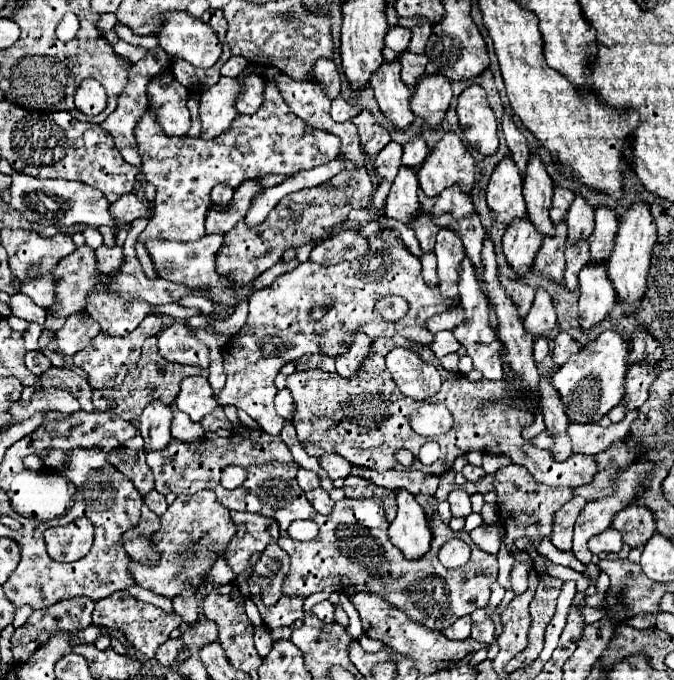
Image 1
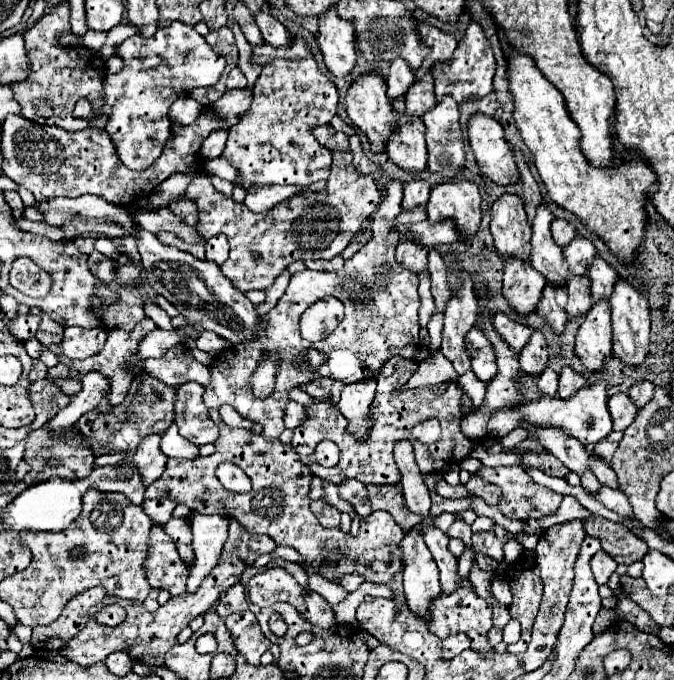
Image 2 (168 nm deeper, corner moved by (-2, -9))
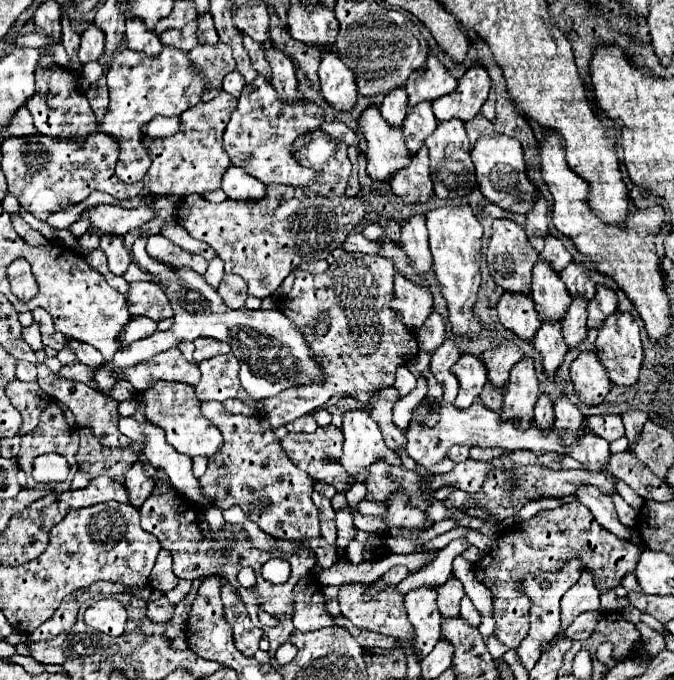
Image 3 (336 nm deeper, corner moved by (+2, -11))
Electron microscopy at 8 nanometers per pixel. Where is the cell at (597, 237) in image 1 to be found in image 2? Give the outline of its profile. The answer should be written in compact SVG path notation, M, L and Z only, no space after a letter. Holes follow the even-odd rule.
M595 257L591 269L589 269L589 279L591 279L591 297L593 301L601 301L601 299L609 299L615 287L617 271L607 265L601 257Z

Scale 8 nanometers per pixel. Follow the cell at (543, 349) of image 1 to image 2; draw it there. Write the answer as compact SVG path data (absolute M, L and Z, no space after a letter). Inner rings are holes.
M545 369L541 375L539 375L539 381L537 381L537 387L541 391L543 397L557 397L557 375L553 369Z

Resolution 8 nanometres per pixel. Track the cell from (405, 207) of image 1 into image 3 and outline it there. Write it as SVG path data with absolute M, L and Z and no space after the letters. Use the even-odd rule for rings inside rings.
M395 271L395 299L391 305L403 315L407 327L417 331L423 325L423 319L431 313L433 297L427 287L417 285Z

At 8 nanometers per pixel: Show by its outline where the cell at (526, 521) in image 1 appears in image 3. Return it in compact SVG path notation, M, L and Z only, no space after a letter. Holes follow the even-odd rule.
M467 459L463 463L457 463L453 471L443 473L443 475L427 475L425 481L429 483L429 489L439 489L443 485L457 485L459 489L467 493L477 493L481 490L487 473L489 473L491 463Z

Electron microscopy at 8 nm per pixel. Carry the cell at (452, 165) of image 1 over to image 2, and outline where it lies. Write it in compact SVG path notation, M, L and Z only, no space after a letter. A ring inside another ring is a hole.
M453 181L437 185L431 189L431 197L427 203L429 223L435 225L451 217L451 221L459 225L459 233L463 233L463 239L471 239L481 225L479 205L481 197L473 181Z

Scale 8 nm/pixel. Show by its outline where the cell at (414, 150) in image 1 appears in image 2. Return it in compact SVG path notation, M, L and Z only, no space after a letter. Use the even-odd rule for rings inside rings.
M425 181L407 183L405 185L405 193L403 193L403 201L401 201L403 211L411 211L415 207L425 207L429 191L431 191L431 185L425 183Z

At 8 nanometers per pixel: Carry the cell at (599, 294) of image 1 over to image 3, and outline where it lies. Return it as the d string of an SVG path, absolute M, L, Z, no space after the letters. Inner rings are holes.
M581 351L579 357L571 363L571 379L579 399L587 405L601 403L611 389L611 381L603 363L599 361L597 351Z

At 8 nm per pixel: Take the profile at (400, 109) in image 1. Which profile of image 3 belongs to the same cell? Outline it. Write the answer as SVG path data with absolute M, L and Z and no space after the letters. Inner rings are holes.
M423 145L415 155L411 155L411 163L399 169L391 177L391 191L401 195L405 203L423 203L433 195L433 181L429 173L429 157L427 147Z

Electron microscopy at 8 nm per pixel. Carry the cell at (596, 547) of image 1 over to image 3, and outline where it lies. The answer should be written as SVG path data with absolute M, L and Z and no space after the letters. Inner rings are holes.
M583 569L577 585L573 585L561 599L561 629L569 627L577 615L599 609L599 595L601 593L595 585L593 573L589 569Z

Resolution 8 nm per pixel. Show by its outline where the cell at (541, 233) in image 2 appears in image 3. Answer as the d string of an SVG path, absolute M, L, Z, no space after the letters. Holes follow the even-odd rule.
M537 259L531 277L531 297L535 301L535 309L543 319L563 319L567 307L571 303L571 295L561 281L559 273L545 259Z

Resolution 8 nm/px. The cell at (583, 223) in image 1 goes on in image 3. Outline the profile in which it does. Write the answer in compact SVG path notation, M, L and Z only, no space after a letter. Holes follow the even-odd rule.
M569 263L559 275L571 295L583 295L585 299L593 299L595 283L589 279L589 273L583 263Z

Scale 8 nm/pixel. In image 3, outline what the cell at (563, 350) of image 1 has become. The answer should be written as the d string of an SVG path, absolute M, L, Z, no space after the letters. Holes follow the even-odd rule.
M561 395L555 403L555 425L563 427L563 431L579 431L579 427L583 427L583 413L577 409L575 403L571 403L567 399L567 395Z

